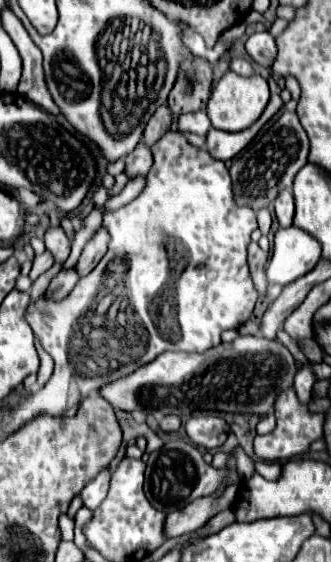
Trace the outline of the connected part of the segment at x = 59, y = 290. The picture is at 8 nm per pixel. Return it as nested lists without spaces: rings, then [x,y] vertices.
[[[75,266],[69,268],[69,270],[61,270],[47,286],[47,296],[49,298],[55,298],[55,300],[61,300],[65,298],[73,286],[79,282],[79,274],[75,272]]]

